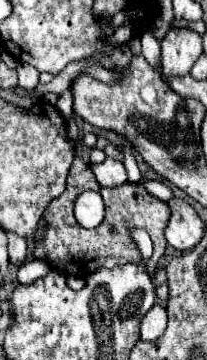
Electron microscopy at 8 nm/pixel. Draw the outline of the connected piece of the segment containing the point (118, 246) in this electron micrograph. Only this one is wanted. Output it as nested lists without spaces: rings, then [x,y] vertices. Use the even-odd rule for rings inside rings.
[[[78,156],[70,168],[68,186],[66,186],[64,194],[50,202],[44,218],[48,220],[46,234],[44,234],[44,240],[36,246],[34,256],[40,260],[46,260],[54,270],[58,270],[62,274],[72,274],[72,276],[84,278],[98,268],[114,268],[114,266],[120,266],[126,262],[140,264],[142,254],[130,236],[130,228],[142,228],[150,234],[150,238],[154,242],[154,254],[146,262],[146,268],[152,276],[158,260],[164,256],[164,250],[166,250],[164,228],[166,228],[168,218],[170,218],[170,206],[166,202],[158,200],[156,196],[152,196],[142,184],[126,182],[126,184],[116,186],[116,188],[100,186],[96,176],[90,170],[90,164]],[[86,190],[98,192],[104,200],[104,206],[106,206],[106,216],[104,216],[102,224],[98,228],[92,228],[92,230],[82,228],[74,218],[74,200]]]

